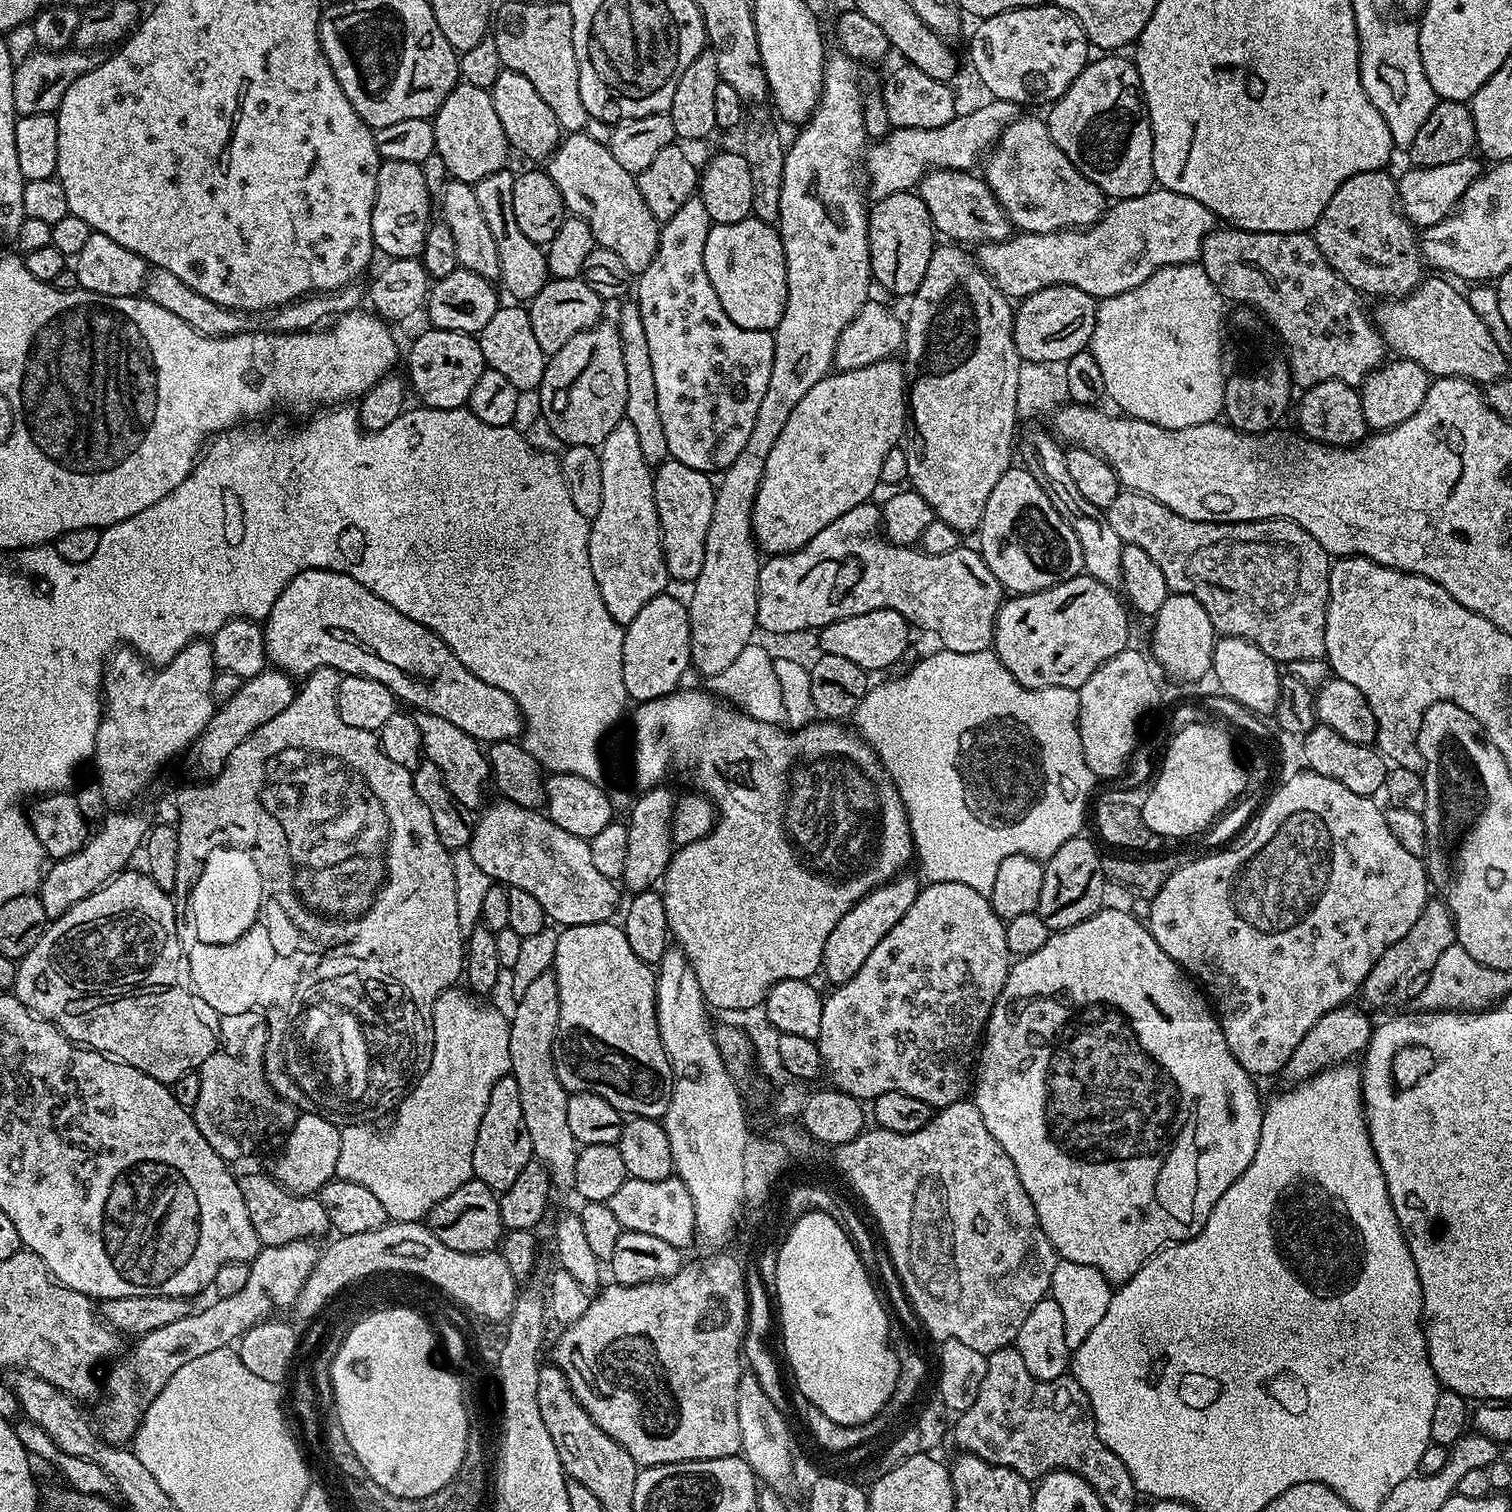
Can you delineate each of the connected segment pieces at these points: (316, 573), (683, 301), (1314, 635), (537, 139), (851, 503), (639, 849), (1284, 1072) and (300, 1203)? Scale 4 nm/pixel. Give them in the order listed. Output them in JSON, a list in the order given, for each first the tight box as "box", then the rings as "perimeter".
[{"box":[262,568,521,745],"perimeter":[[[321,568],[298,574],[278,594],[278,602],[262,627],[271,667],[293,678],[307,678],[319,668],[374,678],[389,688],[397,701],[405,700],[409,709],[438,714],[485,745],[516,740],[521,735],[520,710],[506,690],[482,682],[458,662],[438,634],[414,618],[406,618],[390,602],[382,602],[378,594],[346,574]]]},{"box":[634,194,774,474],"perimeter":[[[699,194],[682,202],[678,214],[674,214],[674,218],[665,220],[660,225],[658,250],[650,266],[646,266],[646,270],[639,273],[635,281],[634,302],[640,308],[642,326],[646,330],[646,342],[650,345],[650,363],[654,366],[654,390],[658,390],[658,414],[662,418],[662,427],[666,433],[668,455],[671,459],[682,462],[682,466],[691,466],[693,470],[702,470],[709,474],[720,474],[732,465],[734,458],[738,458],[738,454],[742,454],[742,446],[746,446],[750,438],[750,430],[754,430],[754,418],[758,414],[758,406],[762,402],[762,397],[766,395],[766,386],[770,382],[770,370],[774,366],[774,335],[772,332],[746,330],[742,326],[734,326],[734,322],[726,318],[726,310],[722,310],[722,302],[718,302],[718,294],[714,294],[714,286],[710,286],[710,274],[706,274],[704,261],[706,234],[710,234],[712,225],[710,214],[706,214],[706,205]]]},{"box":[1106,490,1330,666],"perimeter":[[[1127,490],[1120,491],[1118,498],[1114,498],[1114,502],[1110,502],[1106,515],[1108,524],[1114,526],[1114,530],[1118,533],[1120,540],[1124,541],[1125,544],[1142,546],[1142,550],[1146,550],[1146,554],[1150,554],[1151,560],[1156,563],[1158,570],[1162,570],[1162,575],[1166,578],[1166,586],[1169,593],[1181,592],[1182,594],[1190,594],[1194,598],[1198,598],[1198,602],[1202,602],[1206,614],[1210,614],[1210,622],[1214,622],[1216,631],[1220,636],[1237,636],[1247,640],[1249,644],[1257,644],[1271,660],[1277,661],[1284,666],[1292,664],[1295,660],[1325,659],[1330,557],[1325,552],[1324,547],[1318,542],[1314,542],[1314,538],[1309,532],[1302,530],[1302,526],[1298,526],[1292,520],[1247,520],[1237,524],[1198,522],[1197,520],[1182,518],[1178,514],[1174,514],[1174,510],[1162,506],[1162,502],[1158,502],[1146,494],[1129,492]]]},{"box":[490,70,562,161],"perimeter":[[[501,70],[490,91],[494,111],[498,113],[498,122],[502,122],[509,149],[513,153],[521,152],[528,160],[547,161],[561,142],[562,129],[558,118],[554,118],[554,110],[546,106],[545,100],[538,95],[538,90],[534,90],[532,83],[522,78],[522,74]]]},{"box":[752,358,909,556],"perimeter":[[[893,358],[893,359],[891,359],[891,360],[883,360],[883,361],[882,361],[882,362],[876,362],[876,363],[874,363],[874,364],[871,364],[871,365],[870,365],[870,366],[862,366],[862,370],[846,370],[846,371],[845,371],[845,372],[838,372],[838,371],[833,371],[833,372],[832,372],[832,373],[831,373],[831,374],[829,374],[829,375],[826,375],[826,376],[824,376],[824,377],[822,377],[822,379],[820,379],[820,380],[819,380],[819,381],[818,381],[818,382],[814,382],[814,386],[810,386],[810,391],[808,391],[808,392],[807,392],[807,393],[806,393],[806,395],[805,395],[805,396],[803,396],[803,398],[802,398],[802,402],[798,402],[798,406],[794,406],[794,410],[790,410],[790,418],[789,418],[789,419],[788,419],[788,421],[786,421],[786,427],[785,427],[785,428],[784,428],[784,429],[782,429],[782,434],[778,434],[778,442],[774,442],[774,447],[773,447],[773,448],[771,448],[771,450],[770,450],[770,458],[766,458],[766,470],[762,470],[762,482],[761,482],[761,483],[760,483],[760,485],[759,485],[759,486],[758,486],[758,494],[757,494],[757,495],[756,495],[756,501],[755,501],[755,502],[754,502],[754,506],[753,506],[753,507],[752,507],[752,535],[753,535],[753,536],[755,536],[755,537],[756,537],[756,543],[757,543],[757,545],[758,545],[758,547],[759,547],[759,549],[760,549],[760,551],[761,551],[761,553],[764,553],[764,554],[771,554],[771,555],[774,555],[774,556],[785,556],[785,555],[786,555],[786,554],[787,554],[787,552],[797,552],[797,550],[799,550],[799,548],[801,548],[801,547],[802,547],[802,546],[806,546],[806,542],[810,542],[810,538],[814,538],[814,534],[818,534],[818,530],[826,530],[826,526],[830,526],[830,522],[834,522],[834,518],[842,518],[842,514],[846,514],[846,510],[854,510],[854,506],[858,506],[858,505],[859,505],[859,504],[862,504],[862,503],[865,503],[865,501],[867,501],[867,500],[868,500],[868,499],[869,499],[869,497],[871,497],[871,494],[872,494],[872,491],[873,491],[873,490],[874,490],[874,486],[875,486],[875,485],[876,485],[876,484],[878,484],[878,483],[880,483],[880,475],[881,475],[881,474],[882,474],[882,462],[883,462],[883,460],[884,460],[884,459],[886,459],[886,454],[890,454],[890,450],[894,450],[894,449],[895,449],[895,448],[896,448],[896,447],[897,447],[897,446],[898,446],[898,445],[899,445],[899,444],[900,444],[900,443],[901,443],[901,441],[900,441],[900,435],[902,435],[902,434],[903,434],[903,432],[904,432],[904,420],[905,420],[905,424],[906,424],[906,417],[907,417],[907,416],[908,416],[908,415],[909,415],[909,410],[908,410],[908,401],[907,401],[907,399],[906,399],[906,368],[905,368],[905,365],[904,365],[904,364],[903,364],[903,363],[901,363],[901,361],[900,361],[900,360],[899,360],[899,359],[896,359],[896,358]]]},{"box":[622,786,678,894],"perimeter":[[[657,786],[644,791],[639,794],[640,797],[636,800],[636,805],[632,808],[632,813],[626,817],[628,826],[627,839],[627,856],[626,856],[626,870],[622,877],[622,884],[629,888],[629,893],[635,894],[637,892],[647,892],[655,889],[657,885],[663,881],[666,870],[672,861],[672,853],[674,845],[672,843],[672,809],[676,807],[678,796],[671,792],[665,786]]]},{"box":[1280,1002,1374,1083],"perimeter":[[[1352,1002],[1341,1004],[1340,1007],[1322,1014],[1322,1018],[1318,1018],[1306,1032],[1305,1037],[1295,1046],[1294,1053],[1280,1071],[1281,1077],[1284,1076],[1288,1080],[1287,1083],[1300,1083],[1327,1068],[1351,1061],[1363,1053],[1372,1036],[1374,1020],[1367,1016],[1369,1013],[1363,1007],[1355,1008],[1354,1005]]]},{"box":[239,1171,330,1246],"perimeter":[[[267,1171],[248,1172],[239,1177],[242,1198],[246,1198],[246,1210],[250,1210],[250,1222],[254,1222],[254,1230],[258,1234],[261,1245],[286,1246],[286,1242],[299,1240],[315,1241],[330,1225],[326,1218],[326,1210],[322,1210],[322,1202],[315,1195],[298,1196],[288,1192]]]}]

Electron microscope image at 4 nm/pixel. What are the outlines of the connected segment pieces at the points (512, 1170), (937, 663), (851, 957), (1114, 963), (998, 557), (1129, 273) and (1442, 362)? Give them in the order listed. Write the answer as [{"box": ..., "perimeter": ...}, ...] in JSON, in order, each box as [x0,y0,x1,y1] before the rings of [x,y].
[{"box":[472,1074,532,1194],"perimeter":[[[509,1074],[494,1082],[494,1090],[490,1090],[490,1102],[486,1102],[486,1114],[482,1114],[478,1138],[474,1138],[472,1175],[475,1179],[486,1182],[486,1186],[499,1194],[514,1183],[514,1178],[518,1178],[518,1174],[526,1170],[532,1159],[530,1130],[526,1130],[526,1118],[522,1118],[522,1098],[518,1098],[518,1082],[514,1082]]]},{"box":[850,650,1098,894],"perimeter":[[[936,650],[933,656],[920,660],[905,676],[897,680],[888,680],[885,684],[873,683],[868,689],[866,698],[856,707],[850,720],[854,722],[855,731],[876,752],[876,757],[884,764],[888,776],[896,784],[904,809],[910,822],[910,830],[914,833],[914,844],[917,849],[928,852],[928,877],[931,882],[962,882],[962,886],[974,886],[974,890],[985,894],[991,893],[994,877],[998,875],[998,866],[1002,866],[1002,858],[1010,858],[1010,854],[1026,854],[1035,860],[1046,862],[1070,838],[1081,835],[1084,824],[1084,803],[1094,796],[1092,787],[1098,784],[1096,777],[1086,766],[1086,758],[1082,754],[1082,742],[1078,730],[1078,706],[1080,693],[1075,688],[1024,688],[1002,666],[995,651],[975,652],[974,654],[958,654],[947,650]]]},{"box":[822,874,922,986],"perimeter":[[[901,874],[894,880],[889,880],[881,888],[876,888],[870,894],[866,894],[858,903],[842,916],[842,922],[830,930],[830,938],[826,938],[826,946],[822,954],[822,976],[829,980],[829,985],[835,986],[850,982],[858,970],[870,958],[874,946],[894,930],[894,926],[914,906],[918,898],[922,884],[909,874]]]},{"box":[974,907,1264,1286],"perimeter":[[[1101,907],[1090,918],[1078,922],[1078,926],[1051,933],[1046,946],[1034,950],[1034,954],[1019,957],[1009,967],[1006,986],[1002,986],[1002,994],[998,994],[994,1002],[978,1048],[974,1103],[982,1114],[982,1122],[986,1122],[986,1130],[990,1130],[1002,1150],[1010,1154],[1010,1162],[1014,1162],[1018,1178],[1022,1178],[1030,1202],[1034,1202],[1038,1222],[1046,1238],[1050,1238],[1057,1257],[1094,1266],[1108,1281],[1119,1286],[1138,1274],[1144,1263],[1161,1248],[1191,1240],[1206,1226],[1206,1218],[1210,1218],[1210,1210],[1214,1210],[1218,1198],[1230,1190],[1246,1166],[1250,1166],[1254,1150],[1258,1150],[1264,1109],[1256,1093],[1257,1081],[1242,1070],[1238,1058],[1230,1054],[1230,1046],[1226,1046],[1220,1022],[1205,993],[1173,962],[1170,954],[1154,942],[1151,932],[1131,911],[1108,907]]]},{"box":[978,466,1084,594],"perimeter":[[[1013,466],[998,478],[998,486],[990,493],[990,502],[986,502],[986,514],[982,514],[982,522],[978,529],[980,557],[990,566],[990,574],[998,578],[1000,587],[1012,594],[1025,592],[1041,592],[1050,586],[1058,586],[1070,578],[1084,572],[1082,562],[1082,546],[1078,546],[1078,534],[1070,530],[1070,526],[1054,510],[1050,498],[1046,498],[1046,490],[1034,482],[1034,478],[1023,466]]]},{"box":[974,186,1218,298],"perimeter":[[[1156,186],[1151,192],[1138,198],[1115,201],[1101,216],[1099,222],[1089,228],[1066,228],[1059,232],[1020,232],[1006,240],[981,244],[975,249],[974,255],[977,264],[996,283],[998,290],[1002,290],[1009,298],[1023,298],[1043,288],[1059,284],[1078,286],[1078,290],[1086,294],[1103,298],[1134,290],[1134,286],[1142,286],[1146,278],[1150,278],[1166,266],[1199,261],[1202,242],[1213,232],[1217,224],[1218,217],[1206,210],[1202,202],[1194,202],[1194,198],[1186,198],[1186,194],[1174,194],[1174,190]]]},{"box":[1374,274,1510,386],"perimeter":[[[1440,274],[1430,276],[1421,279],[1409,296],[1377,303],[1380,305],[1376,312],[1374,308],[1374,323],[1385,345],[1391,351],[1393,348],[1397,357],[1420,364],[1432,378],[1460,376],[1481,386],[1505,379],[1504,371],[1510,368],[1510,363],[1498,350],[1485,323],[1474,314],[1467,295],[1460,293],[1451,279]]]}]

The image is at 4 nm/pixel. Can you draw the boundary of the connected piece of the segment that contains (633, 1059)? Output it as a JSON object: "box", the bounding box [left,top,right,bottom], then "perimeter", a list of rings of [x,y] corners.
{"box":[552,923,672,1118],"perimeter":[[[619,923],[569,924],[558,938],[554,971],[560,1009],[552,1057],[556,1063],[558,1082],[562,1082],[570,1094],[598,1094],[598,1098],[606,1098],[606,1102],[622,1114],[662,1118],[672,1097],[672,1067],[658,1034],[657,973],[653,965],[642,962],[642,958],[630,950],[630,942],[626,942],[626,934]]]}

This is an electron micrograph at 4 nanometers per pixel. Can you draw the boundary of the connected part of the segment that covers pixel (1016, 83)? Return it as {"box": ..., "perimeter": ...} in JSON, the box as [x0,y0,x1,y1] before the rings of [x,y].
{"box":[972,2,1090,106],"perimeter":[[[1041,2],[1038,6],[1015,8],[1002,14],[983,17],[972,36],[972,68],[976,76],[988,87],[988,96],[1009,100],[1011,104],[1044,104],[1051,106],[1061,100],[1066,90],[1082,74],[1090,62],[1088,36],[1082,26],[1055,2]]]}

